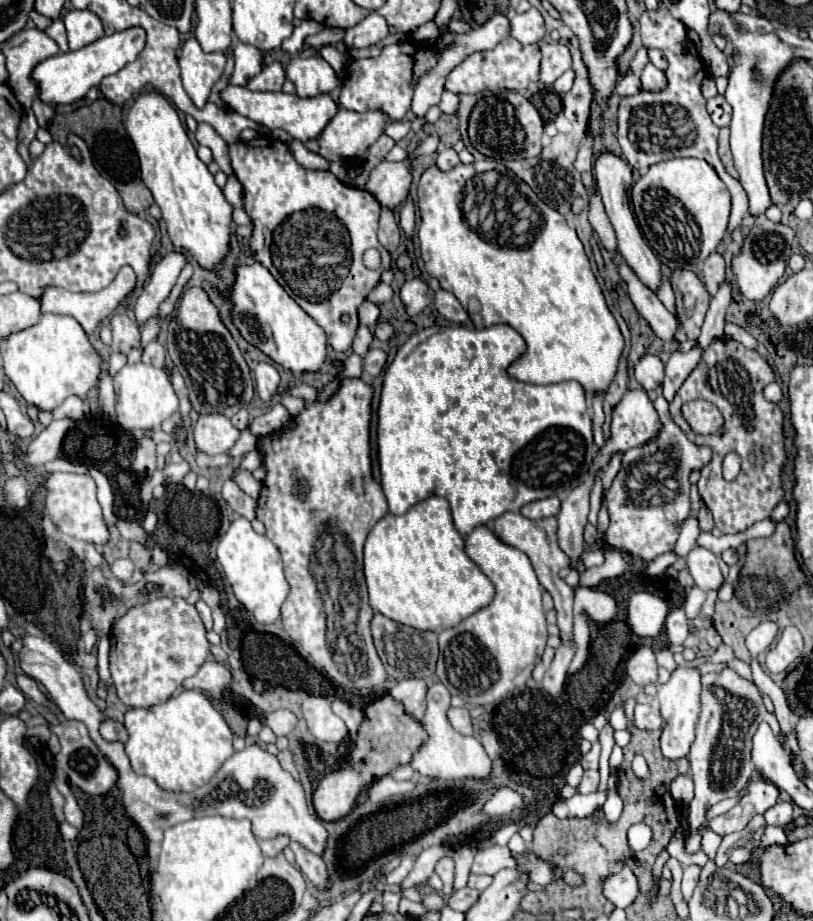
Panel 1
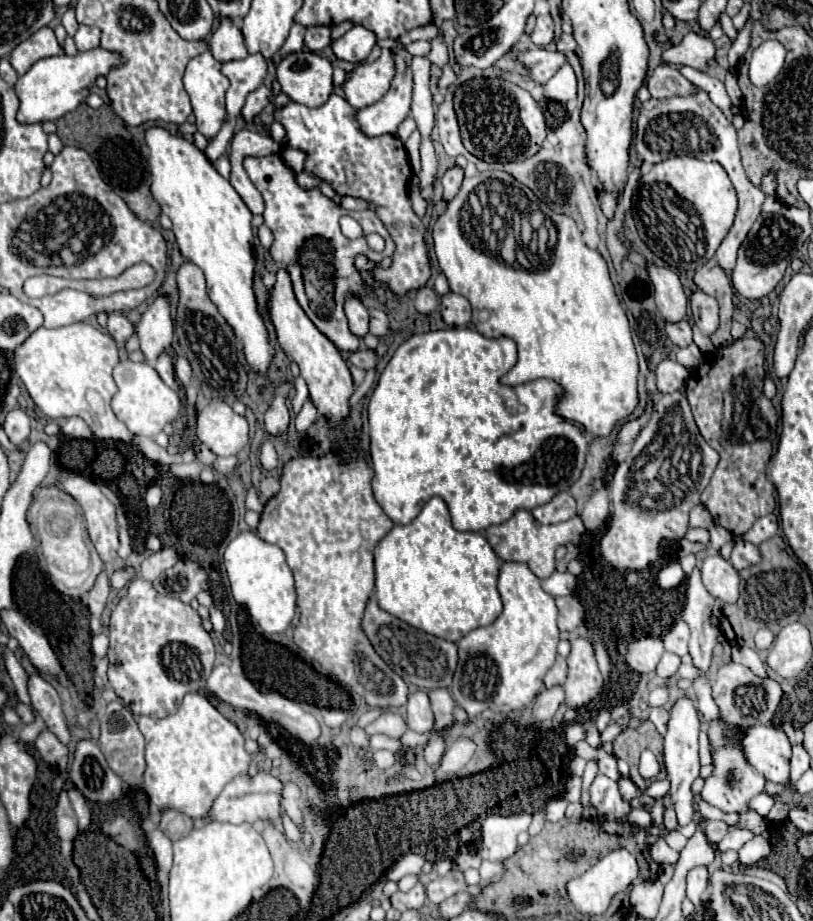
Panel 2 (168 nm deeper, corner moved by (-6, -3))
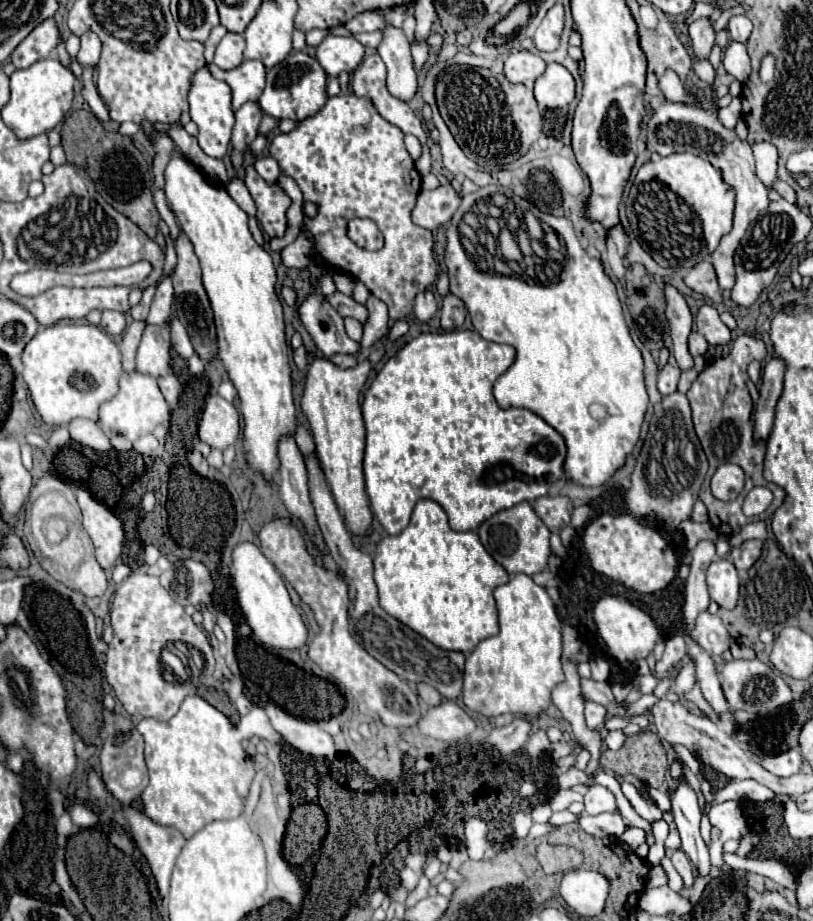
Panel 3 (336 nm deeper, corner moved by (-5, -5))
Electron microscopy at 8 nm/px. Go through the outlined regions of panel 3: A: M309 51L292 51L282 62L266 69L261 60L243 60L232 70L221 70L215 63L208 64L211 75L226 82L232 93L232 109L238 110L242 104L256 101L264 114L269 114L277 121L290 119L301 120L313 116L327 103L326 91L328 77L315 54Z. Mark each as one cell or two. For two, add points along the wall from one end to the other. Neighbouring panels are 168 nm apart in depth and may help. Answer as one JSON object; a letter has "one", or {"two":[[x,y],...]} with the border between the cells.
{"A":{"two":[[266,69],[265,85],[256,101]]}}

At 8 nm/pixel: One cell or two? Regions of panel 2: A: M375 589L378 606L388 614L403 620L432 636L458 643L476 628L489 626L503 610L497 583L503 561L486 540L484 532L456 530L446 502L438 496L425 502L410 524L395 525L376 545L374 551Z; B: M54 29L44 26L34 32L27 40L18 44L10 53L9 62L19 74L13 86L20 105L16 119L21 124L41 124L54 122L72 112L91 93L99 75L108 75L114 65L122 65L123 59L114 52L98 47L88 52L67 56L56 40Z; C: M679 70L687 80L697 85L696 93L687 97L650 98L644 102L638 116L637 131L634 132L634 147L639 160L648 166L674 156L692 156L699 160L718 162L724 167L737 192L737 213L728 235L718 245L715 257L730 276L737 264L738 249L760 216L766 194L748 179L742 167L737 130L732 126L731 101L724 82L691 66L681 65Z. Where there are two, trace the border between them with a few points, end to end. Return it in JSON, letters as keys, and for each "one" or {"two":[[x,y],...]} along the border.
{"A":"one","B":{"two":[[62,53],[41,57],[19,76]]},"C":{"two":[[697,87],[699,86],[703,89],[709,99],[731,121]]}}

